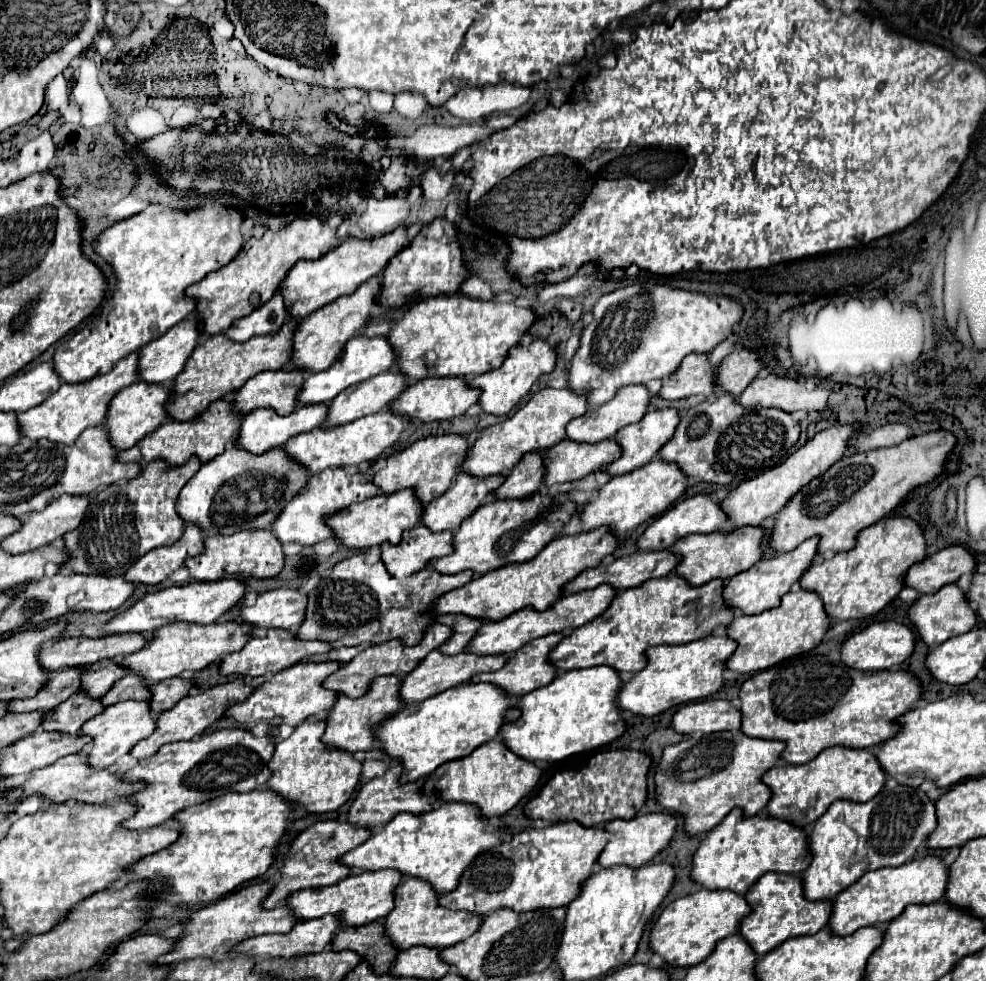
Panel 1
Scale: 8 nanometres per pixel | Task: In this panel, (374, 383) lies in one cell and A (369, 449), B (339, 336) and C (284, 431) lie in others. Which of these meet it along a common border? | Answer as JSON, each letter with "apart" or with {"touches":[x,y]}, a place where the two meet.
{"A":{"touches":[353,420]},"B":"apart","C":{"touches":[324,417]}}

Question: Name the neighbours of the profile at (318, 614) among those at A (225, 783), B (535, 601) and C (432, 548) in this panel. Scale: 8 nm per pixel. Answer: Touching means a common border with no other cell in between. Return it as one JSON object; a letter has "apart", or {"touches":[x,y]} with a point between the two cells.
{"A":"apart","B":{"touches":[449,591]},"C":{"touches":[384,566]}}

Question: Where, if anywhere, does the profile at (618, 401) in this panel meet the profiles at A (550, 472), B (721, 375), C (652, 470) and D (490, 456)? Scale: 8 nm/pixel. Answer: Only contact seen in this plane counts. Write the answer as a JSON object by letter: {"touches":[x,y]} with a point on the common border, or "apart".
{"A":{"touches":[585,442]},"B":"apart","C":"apart","D":{"touches":[573,419]}}

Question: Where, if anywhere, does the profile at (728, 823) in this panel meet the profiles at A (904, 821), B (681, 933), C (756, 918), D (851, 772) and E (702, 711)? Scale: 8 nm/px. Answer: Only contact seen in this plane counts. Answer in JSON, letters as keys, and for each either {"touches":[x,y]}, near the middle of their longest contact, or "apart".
{"A":{"touches":[807,853]},"B":{"touches":[721,889]},"C":{"touches":[766,873]},"D":{"touches":[784,821]},"E":"apart"}

